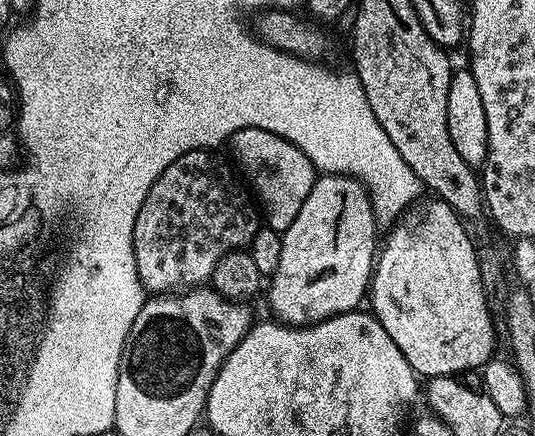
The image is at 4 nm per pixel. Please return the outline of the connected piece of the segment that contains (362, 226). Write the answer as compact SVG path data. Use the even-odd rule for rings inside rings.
M321 174L314 189L310 189L310 197L306 197L298 217L294 217L290 229L282 233L280 263L270 277L272 288L268 291L268 303L276 314L273 316L279 322L294 327L307 327L321 323L324 319L332 319L335 315L357 310L361 306L360 302L363 299L365 302L369 294L374 274L374 260L378 255L376 227L378 220L369 188L351 175Z

